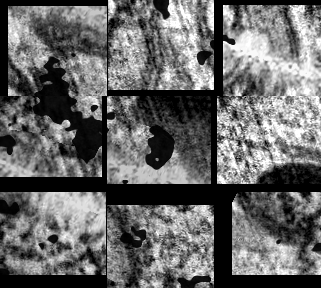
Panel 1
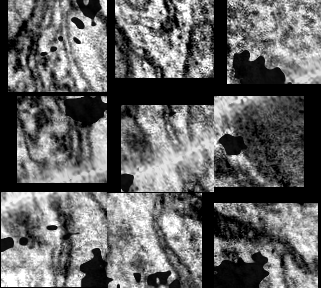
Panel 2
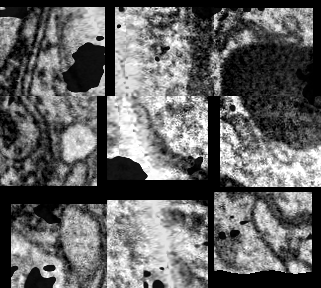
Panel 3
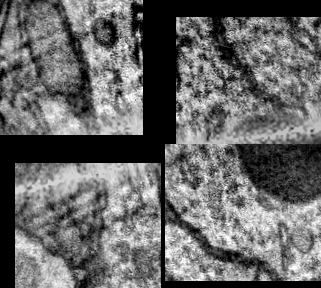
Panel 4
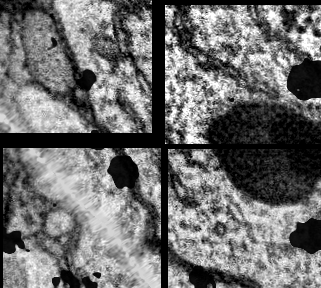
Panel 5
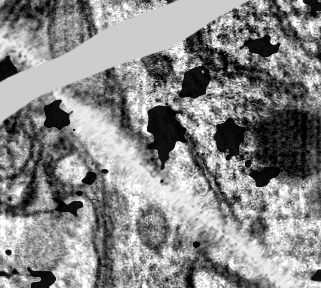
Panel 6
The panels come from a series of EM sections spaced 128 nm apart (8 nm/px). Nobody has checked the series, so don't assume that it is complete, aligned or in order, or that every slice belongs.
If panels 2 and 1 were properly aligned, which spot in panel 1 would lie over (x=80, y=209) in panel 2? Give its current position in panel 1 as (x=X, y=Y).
(x=115, y=15)

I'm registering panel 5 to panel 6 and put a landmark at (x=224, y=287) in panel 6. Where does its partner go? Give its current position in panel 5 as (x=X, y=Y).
(x=184, y=287)

